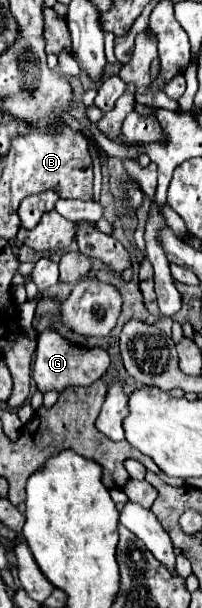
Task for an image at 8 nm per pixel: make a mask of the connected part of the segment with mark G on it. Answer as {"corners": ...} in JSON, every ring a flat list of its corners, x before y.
{"corners":[[48,328,38,336,36,362,34,362,32,378,36,382,36,388,42,394,46,394,50,390,56,390,60,394,68,386,90,386,92,382,96,382,98,378,104,376,104,372,108,370,108,364,110,364,110,358,106,354,106,350,102,350,102,348,84,350,80,346,72,346,58,332]]}

